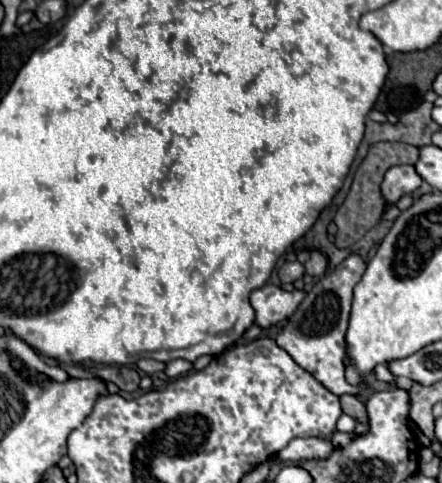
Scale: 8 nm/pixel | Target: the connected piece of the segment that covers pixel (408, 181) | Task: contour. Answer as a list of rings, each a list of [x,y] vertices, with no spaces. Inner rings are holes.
[[[394,165],[386,171],[380,191],[384,195],[386,207],[392,207],[400,201],[400,197],[414,193],[422,183],[422,177],[416,173],[414,165]]]

